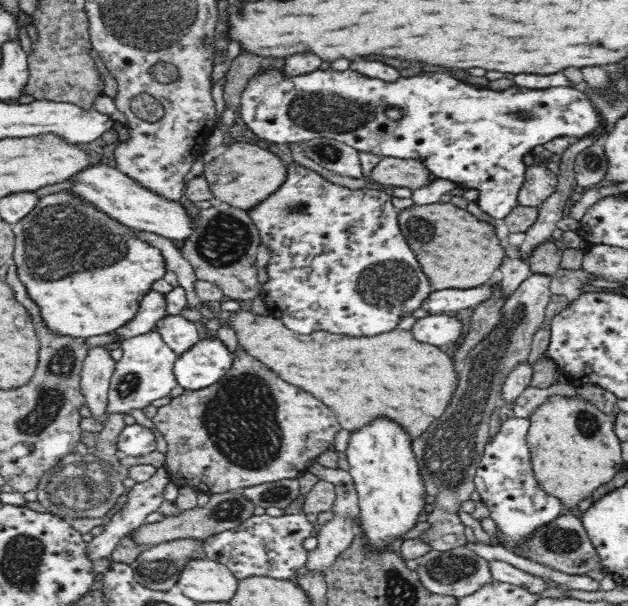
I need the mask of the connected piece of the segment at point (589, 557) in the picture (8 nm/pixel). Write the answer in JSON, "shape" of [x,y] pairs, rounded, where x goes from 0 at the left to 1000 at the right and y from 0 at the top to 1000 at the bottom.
{"shape":[[[911,845],[895,847],[887,856],[881,856],[877,863],[858,868],[834,889],[834,894],[825,898],[807,898],[804,880],[798,878],[795,868],[788,870],[787,886],[791,889],[793,899],[801,901],[811,913],[906,949],[928,950],[939,942],[952,944],[959,936],[954,914],[943,901],[933,873],[916,847]]]}

